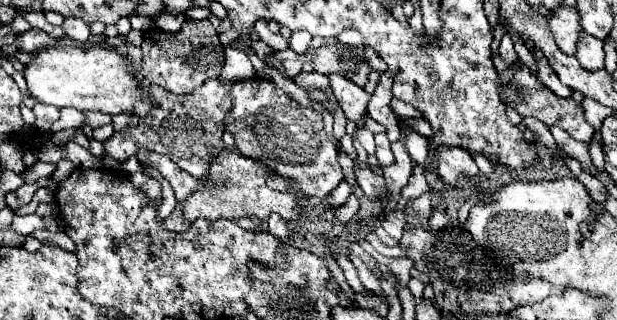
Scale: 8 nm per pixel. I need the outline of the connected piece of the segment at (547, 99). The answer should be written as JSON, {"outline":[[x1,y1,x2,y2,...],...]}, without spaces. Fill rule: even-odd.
{"outline":[[519,62,519,70,517,74,513,76,511,80,513,88,509,90,509,98,515,102,515,110,521,114,521,116,533,116,533,118,539,118,541,122,545,122,547,126,553,126,557,124,559,128,563,128,565,132,569,132,575,140,579,142,589,142,591,136,593,136,593,126,583,118,583,110,581,106,573,100,573,98,557,98,549,88,545,88,531,72,525,64],[523,88,525,90,525,98,523,100,517,100,517,90]]}

